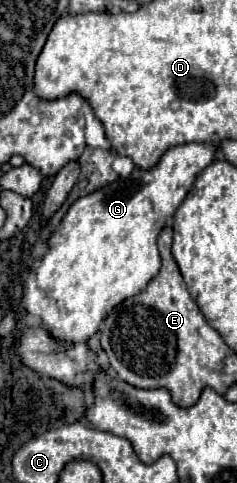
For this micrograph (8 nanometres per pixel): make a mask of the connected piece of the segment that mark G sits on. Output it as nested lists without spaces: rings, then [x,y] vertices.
[[[179,144],[167,150],[157,166],[149,170],[133,170],[131,176],[119,178],[117,182],[75,200],[67,210],[61,228],[49,238],[47,254],[23,274],[23,282],[27,286],[23,302],[27,312],[39,316],[55,338],[67,342],[83,342],[91,338],[111,308],[115,308],[127,296],[143,292],[147,284],[157,276],[161,268],[157,236],[165,228],[167,214],[173,214],[179,208],[197,174],[217,160],[217,152],[219,148],[213,144]]]

